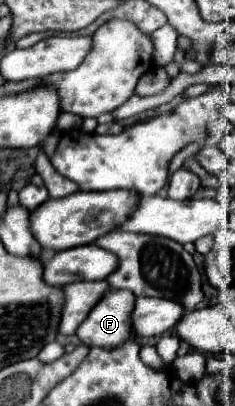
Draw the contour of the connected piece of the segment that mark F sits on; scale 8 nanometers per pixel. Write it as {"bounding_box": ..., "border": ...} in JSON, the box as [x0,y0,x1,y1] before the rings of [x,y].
{"bounding_box":[76,290,136,348],"border":[[[110,290],[76,330],[86,346],[118,348],[132,336],[132,310],[136,298],[128,290]]]}

